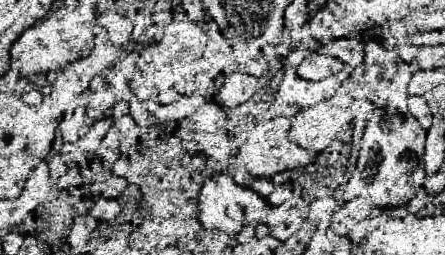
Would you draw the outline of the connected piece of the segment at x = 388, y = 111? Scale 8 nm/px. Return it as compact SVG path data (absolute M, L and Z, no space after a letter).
M367 42L363 50L365 50L365 58L361 64L357 64L351 70L351 78L345 82L345 86L353 98L369 98L369 102L373 104L373 112L367 120L361 138L353 174L339 188L343 200L355 196L367 196L369 202L375 206L401 204L427 178L427 172L421 166L425 130L407 112L405 106L407 82L411 78L411 70L393 48L385 48L379 42Z

